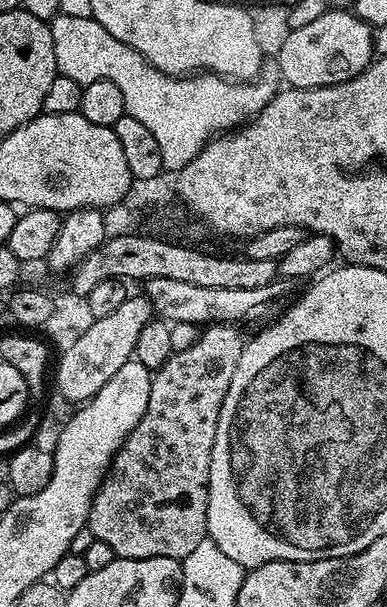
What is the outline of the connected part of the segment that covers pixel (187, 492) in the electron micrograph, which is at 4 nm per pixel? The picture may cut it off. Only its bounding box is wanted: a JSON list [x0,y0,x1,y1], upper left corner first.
[86,324,246,562]

